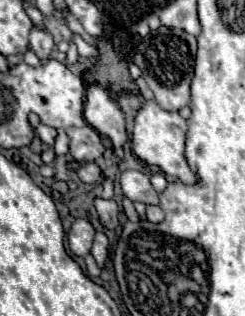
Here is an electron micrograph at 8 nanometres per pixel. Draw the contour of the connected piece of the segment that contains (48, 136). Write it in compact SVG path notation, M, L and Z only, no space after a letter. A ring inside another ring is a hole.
M39 124L39 126L37 126L37 136L39 136L47 146L53 146L53 144L55 144L55 138L57 138L57 130L51 128L51 126Z

